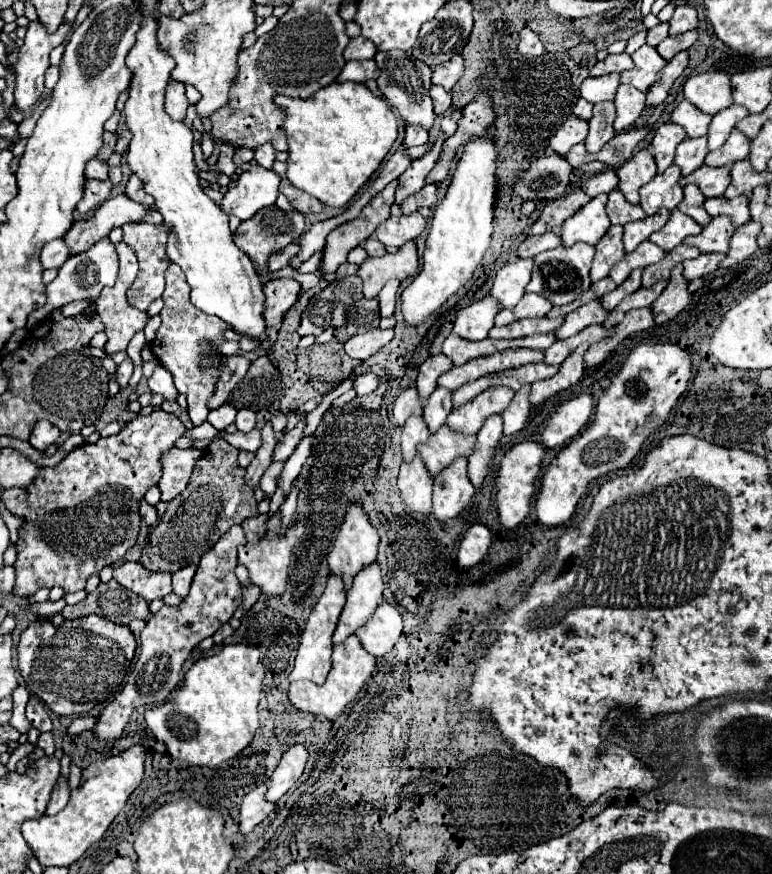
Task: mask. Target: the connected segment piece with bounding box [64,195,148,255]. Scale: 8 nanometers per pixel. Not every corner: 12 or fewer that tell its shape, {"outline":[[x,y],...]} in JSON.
{"outline":[[118,195],[76,219],[64,241],[72,255],[88,251],[115,227],[148,209]]}

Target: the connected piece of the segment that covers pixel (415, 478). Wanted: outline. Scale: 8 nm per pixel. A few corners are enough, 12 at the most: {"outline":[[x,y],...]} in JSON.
{"outline":[[422,457],[404,461],[398,489],[418,513],[432,511],[432,475]]}

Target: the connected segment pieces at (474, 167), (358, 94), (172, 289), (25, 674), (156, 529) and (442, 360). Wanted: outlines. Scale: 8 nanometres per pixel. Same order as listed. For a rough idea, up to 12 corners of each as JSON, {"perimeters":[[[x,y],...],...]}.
{"perimeters":[[[472,139],[436,205],[418,277],[420,325],[480,265],[492,235],[496,141]],[[364,83],[284,103],[288,181],[344,207],[394,145]],[[182,269],[166,271],[158,361],[188,399],[194,425],[208,417],[214,367],[200,357],[230,329],[190,303]],[[98,615],[34,621],[18,669],[52,713],[118,693],[132,631]],[[216,439],[158,503],[142,565],[178,571],[256,515],[238,449]],[[442,353],[418,367],[418,395],[428,399],[442,373],[454,365]]]}

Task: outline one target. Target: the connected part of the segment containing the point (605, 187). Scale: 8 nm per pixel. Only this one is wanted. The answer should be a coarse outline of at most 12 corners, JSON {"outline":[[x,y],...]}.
{"outline":[[606,169],[582,183],[586,195],[610,193],[618,185],[616,171]]}

